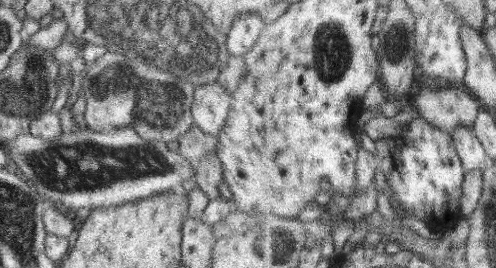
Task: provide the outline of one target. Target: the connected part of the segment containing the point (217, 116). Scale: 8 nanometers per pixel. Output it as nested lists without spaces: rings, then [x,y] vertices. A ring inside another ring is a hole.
[[[217,83],[198,85],[194,91],[191,115],[194,123],[207,133],[220,133],[232,106],[232,94]]]

